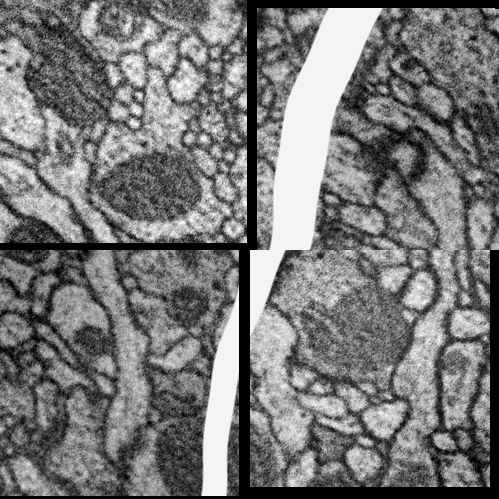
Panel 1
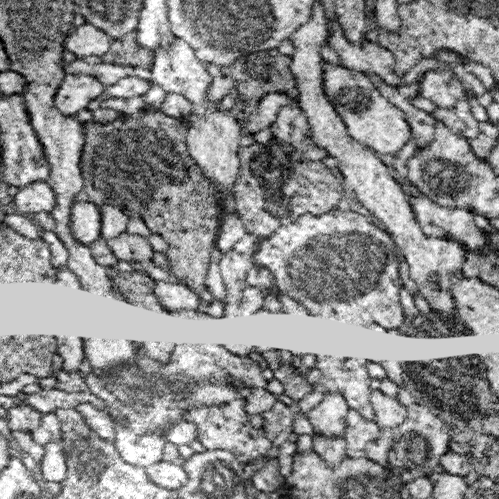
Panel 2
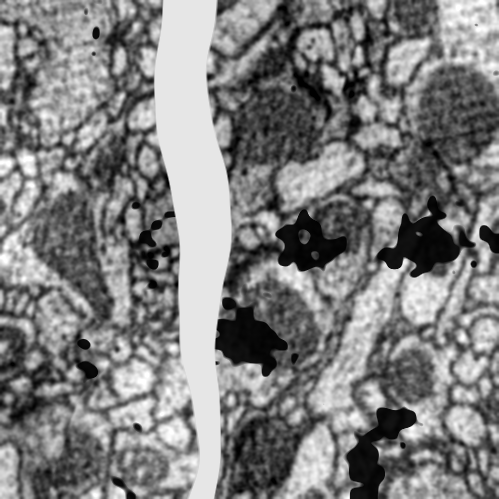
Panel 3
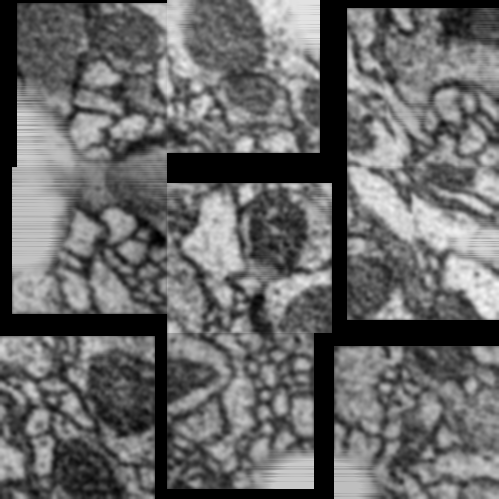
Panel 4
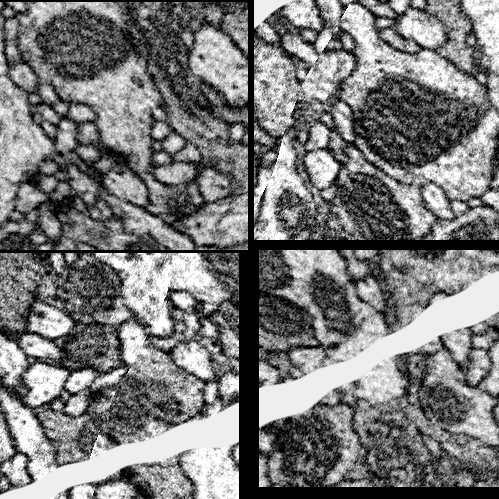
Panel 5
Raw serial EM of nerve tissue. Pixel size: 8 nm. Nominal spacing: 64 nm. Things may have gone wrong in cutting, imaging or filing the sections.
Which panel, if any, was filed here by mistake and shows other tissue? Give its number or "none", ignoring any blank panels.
none

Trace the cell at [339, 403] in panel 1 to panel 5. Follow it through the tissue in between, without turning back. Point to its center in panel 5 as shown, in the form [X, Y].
[80, 381]

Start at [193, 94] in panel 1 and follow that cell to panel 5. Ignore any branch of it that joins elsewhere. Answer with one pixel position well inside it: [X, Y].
[85, 189]

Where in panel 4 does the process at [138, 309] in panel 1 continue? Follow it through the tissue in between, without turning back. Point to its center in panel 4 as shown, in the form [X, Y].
[281, 145]

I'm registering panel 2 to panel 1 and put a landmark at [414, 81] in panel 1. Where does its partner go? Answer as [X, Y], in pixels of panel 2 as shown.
[160, 466]

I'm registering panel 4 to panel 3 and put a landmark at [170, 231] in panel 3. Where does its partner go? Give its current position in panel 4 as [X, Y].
[197, 301]

